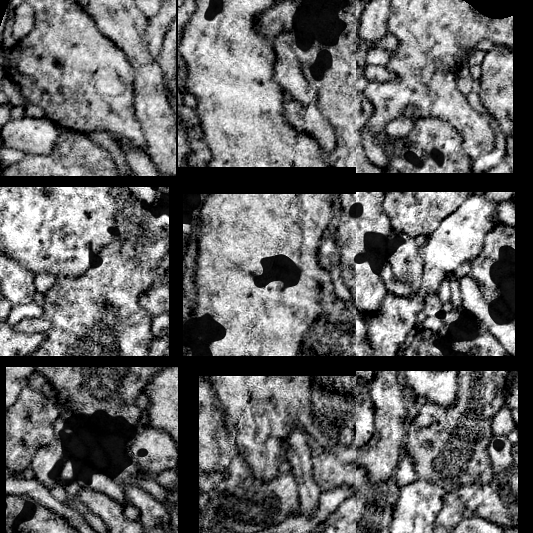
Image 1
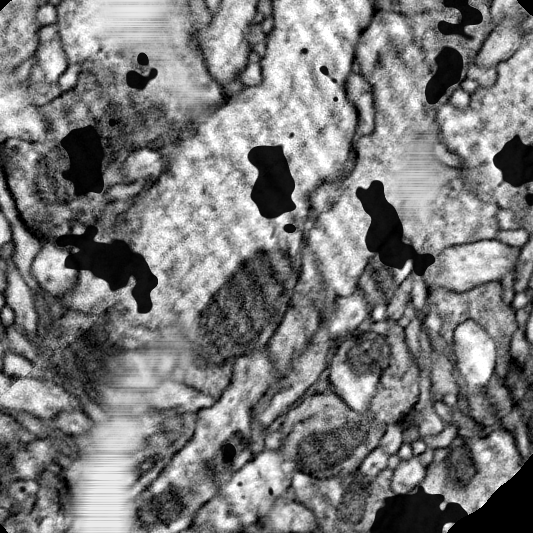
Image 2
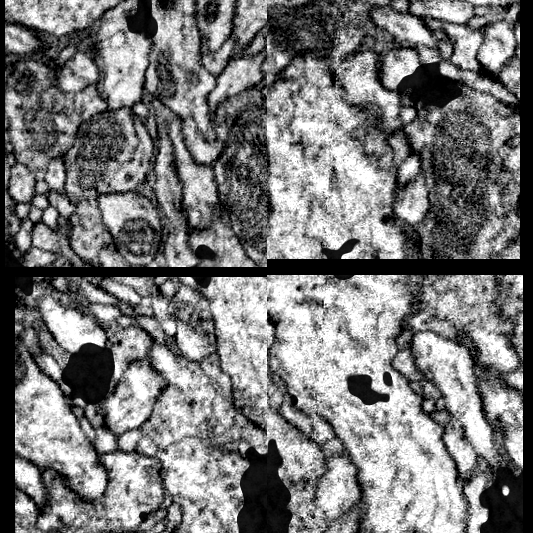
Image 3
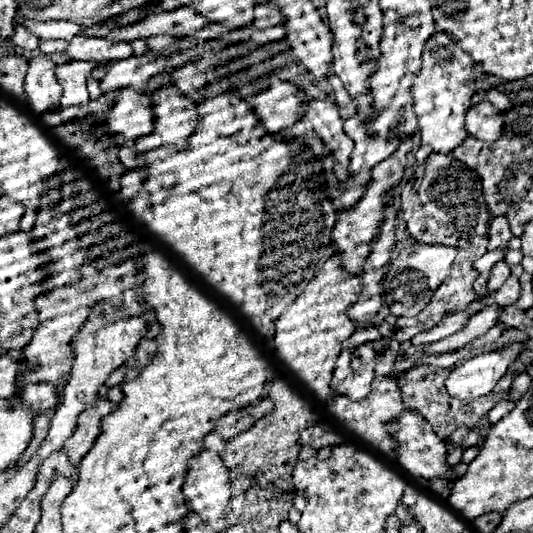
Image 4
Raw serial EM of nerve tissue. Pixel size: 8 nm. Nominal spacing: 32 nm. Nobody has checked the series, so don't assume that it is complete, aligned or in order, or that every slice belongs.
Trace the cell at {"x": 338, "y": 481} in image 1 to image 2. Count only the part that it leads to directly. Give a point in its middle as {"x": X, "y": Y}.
{"x": 212, "y": 380}

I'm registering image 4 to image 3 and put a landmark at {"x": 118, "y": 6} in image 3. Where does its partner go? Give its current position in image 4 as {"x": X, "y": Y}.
{"x": 454, "y": 51}

